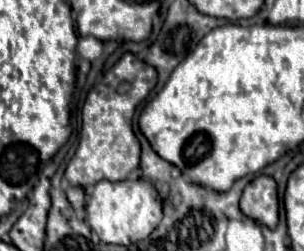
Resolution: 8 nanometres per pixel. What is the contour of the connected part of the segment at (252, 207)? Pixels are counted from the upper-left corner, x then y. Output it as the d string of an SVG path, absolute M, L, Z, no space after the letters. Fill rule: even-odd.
M259 175L257 179L253 179L245 187L239 207L249 219L259 221L269 229L275 229L275 225L279 223L279 201L275 181L267 175Z

